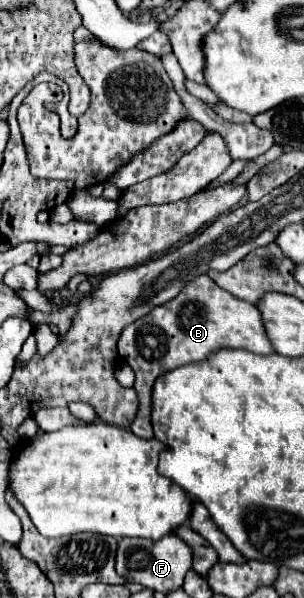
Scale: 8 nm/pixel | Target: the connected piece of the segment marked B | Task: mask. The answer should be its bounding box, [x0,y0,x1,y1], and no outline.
[118,275,274,439]

